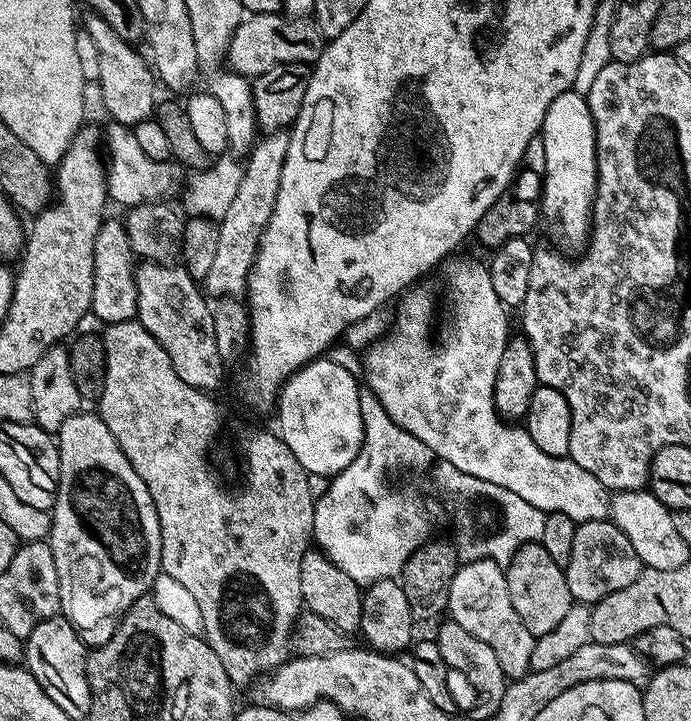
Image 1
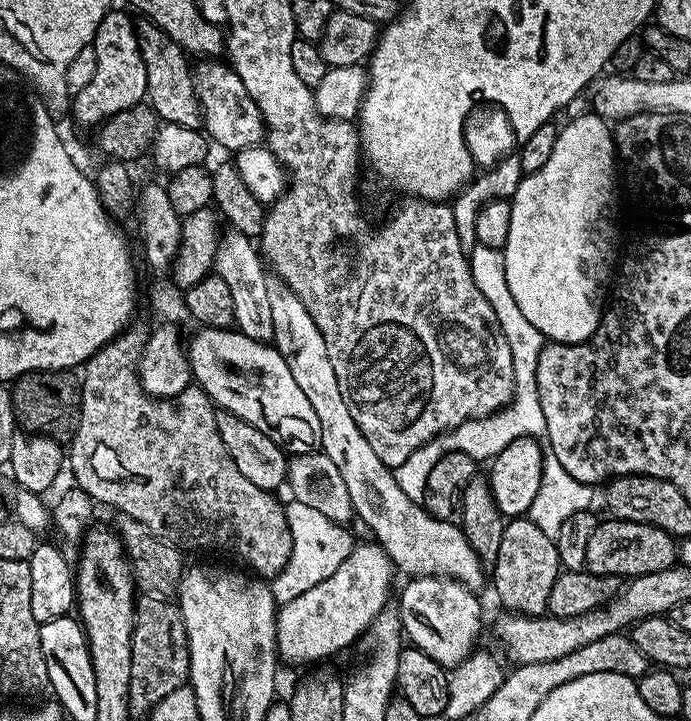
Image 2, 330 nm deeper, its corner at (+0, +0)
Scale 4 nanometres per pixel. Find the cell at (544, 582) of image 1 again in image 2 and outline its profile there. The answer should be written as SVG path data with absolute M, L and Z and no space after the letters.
M512 518L504 525L498 558L490 568L490 584L496 587L496 596L509 613L518 616L542 616L548 612L550 590L560 577L562 569L555 540L546 538L538 526L527 518Z

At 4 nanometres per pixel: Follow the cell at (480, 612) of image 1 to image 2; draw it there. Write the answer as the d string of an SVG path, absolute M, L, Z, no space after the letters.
M269 275L266 285L274 322L274 346L282 358L286 358L294 382L298 382L310 406L314 406L314 414L318 414L318 423L322 425L320 448L338 466L346 482L355 519L361 520L376 535L373 536L375 543L383 548L399 571L401 568L405 572L405 577L446 576L480 590L486 584L486 568L474 554L470 542L466 542L463 528L434 518L423 503L415 504L402 492L393 469L387 468L382 458L374 454L370 442L366 442L366 434L358 430L358 422L354 422L354 414L350 414L350 406L346 406L346 398L342 398L338 377L334 375L334 366L326 351L326 338L322 338L322 330L314 326L310 310L298 302L298 294L287 288L279 276Z

